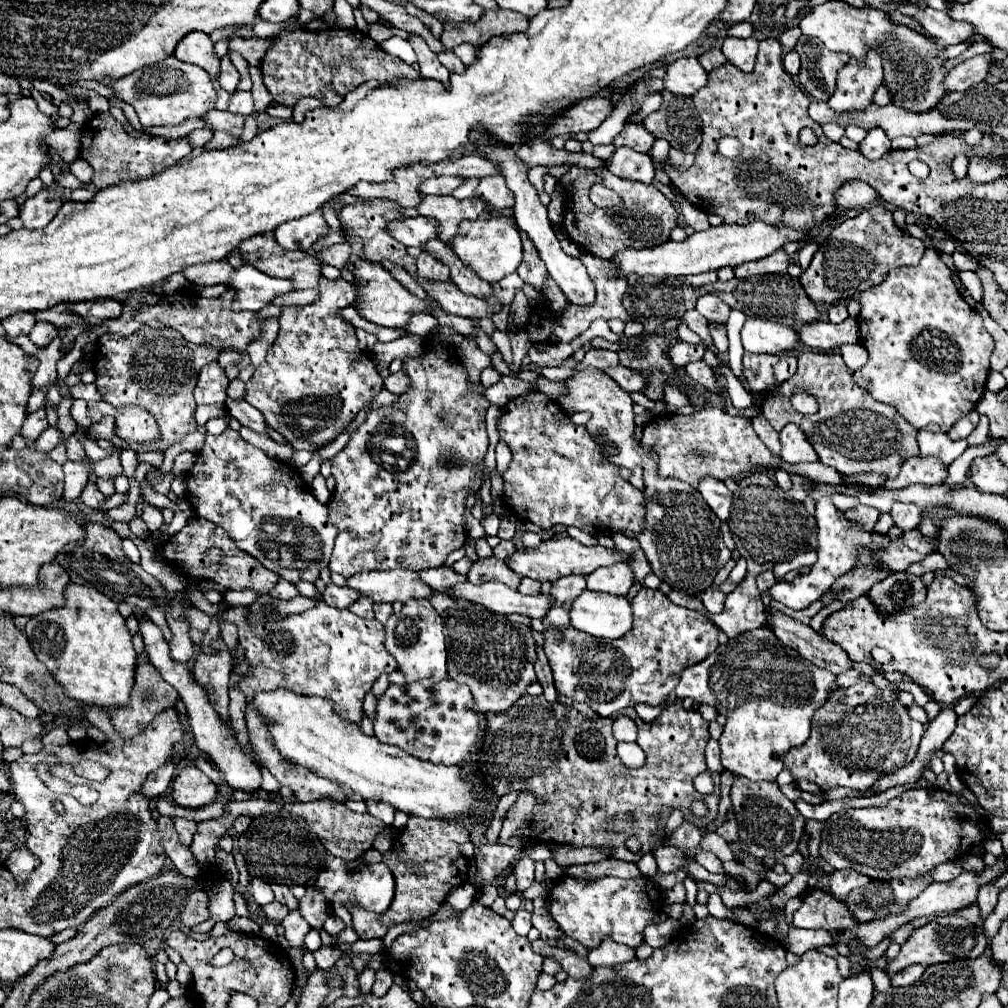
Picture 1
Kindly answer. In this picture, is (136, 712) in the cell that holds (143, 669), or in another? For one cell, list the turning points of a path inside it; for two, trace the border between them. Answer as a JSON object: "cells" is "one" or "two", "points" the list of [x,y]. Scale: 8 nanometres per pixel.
{"cells":"one","points":[[142,691]]}

